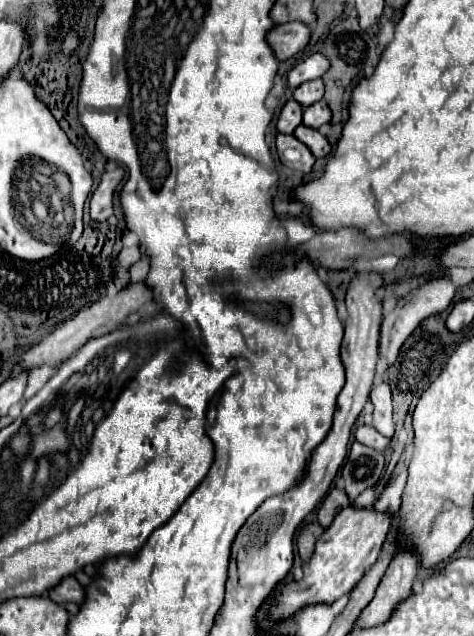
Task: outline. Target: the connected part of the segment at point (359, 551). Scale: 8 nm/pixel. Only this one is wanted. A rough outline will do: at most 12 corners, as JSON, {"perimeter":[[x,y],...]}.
{"perimeter":[[345,507],[273,619],[347,595],[381,555],[393,513]]}

